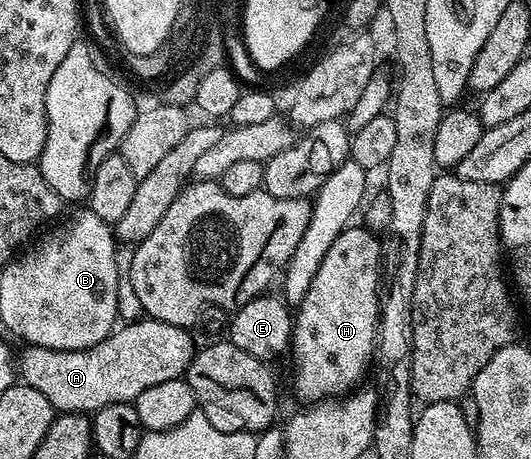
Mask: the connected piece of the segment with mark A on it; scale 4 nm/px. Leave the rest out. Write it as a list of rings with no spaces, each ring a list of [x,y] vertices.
[[[139,319],[115,328],[102,342],[84,350],[50,350],[27,344],[23,353],[17,354],[16,373],[21,384],[40,391],[40,395],[44,395],[59,414],[92,415],[112,403],[133,403],[140,391],[148,391],[148,387],[156,387],[156,383],[168,383],[168,379],[182,377],[196,352],[196,344],[190,335],[190,329],[181,329],[172,323]]]

